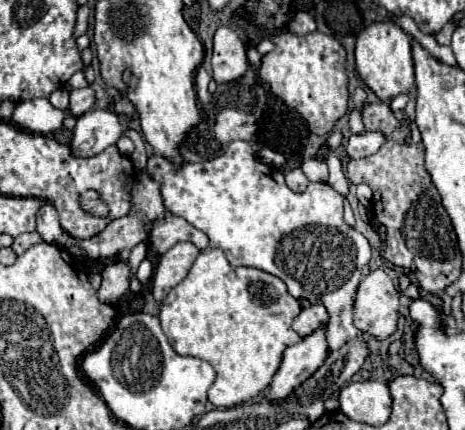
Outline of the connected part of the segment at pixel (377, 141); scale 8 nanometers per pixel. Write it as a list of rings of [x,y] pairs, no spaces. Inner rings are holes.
[[[366,131],[364,135],[352,135],[346,145],[346,153],[350,159],[364,159],[374,155],[384,143],[384,134],[381,131]]]

